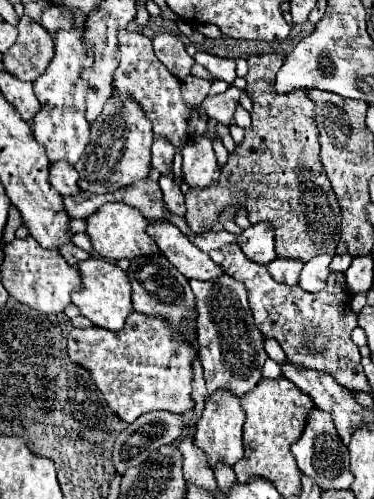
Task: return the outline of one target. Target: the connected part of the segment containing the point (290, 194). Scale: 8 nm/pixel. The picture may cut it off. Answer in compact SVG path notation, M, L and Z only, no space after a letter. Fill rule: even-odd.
M261 54L261 56L249 56L249 78L245 92L253 102L251 110L251 126L245 130L243 142L235 148L233 154L229 154L229 160L221 172L221 178L217 184L211 184L203 190L189 190L185 194L185 206L187 214L185 220L189 228L199 234L209 230L213 224L219 222L219 216L223 210L235 206L235 212L239 212L245 204L247 218L267 220L275 230L275 248L281 258L299 258L299 260L311 260L319 254L335 256L335 244L339 240L339 228L341 228L341 212L339 204L335 200L335 192L323 172L323 164L319 160L319 140L317 140L317 124L315 124L315 104L309 100L307 90L293 90L289 94L277 94L273 88L275 75L285 62L285 54Z

